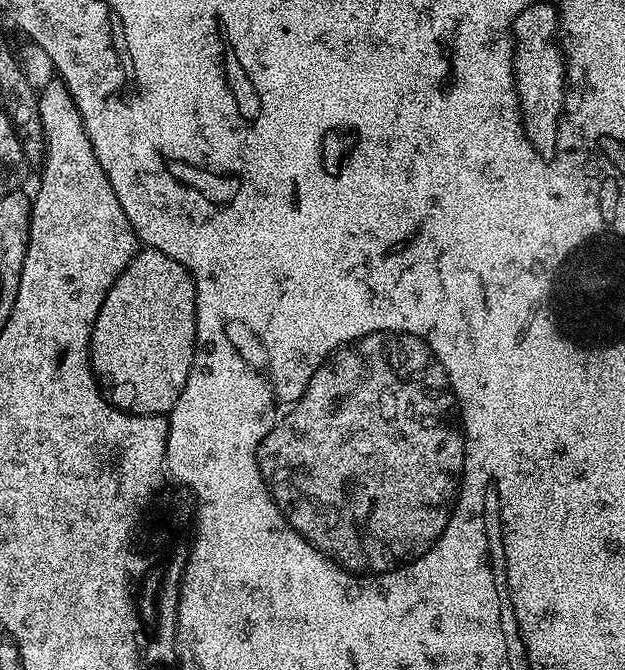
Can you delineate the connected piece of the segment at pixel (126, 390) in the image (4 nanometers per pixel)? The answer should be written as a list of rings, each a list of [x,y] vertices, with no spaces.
[[[141,247],[136,257],[116,277],[106,294],[92,327],[90,363],[92,375],[109,404],[131,416],[164,416],[182,398],[186,378],[194,366],[196,353],[196,284],[192,275],[162,250]]]

